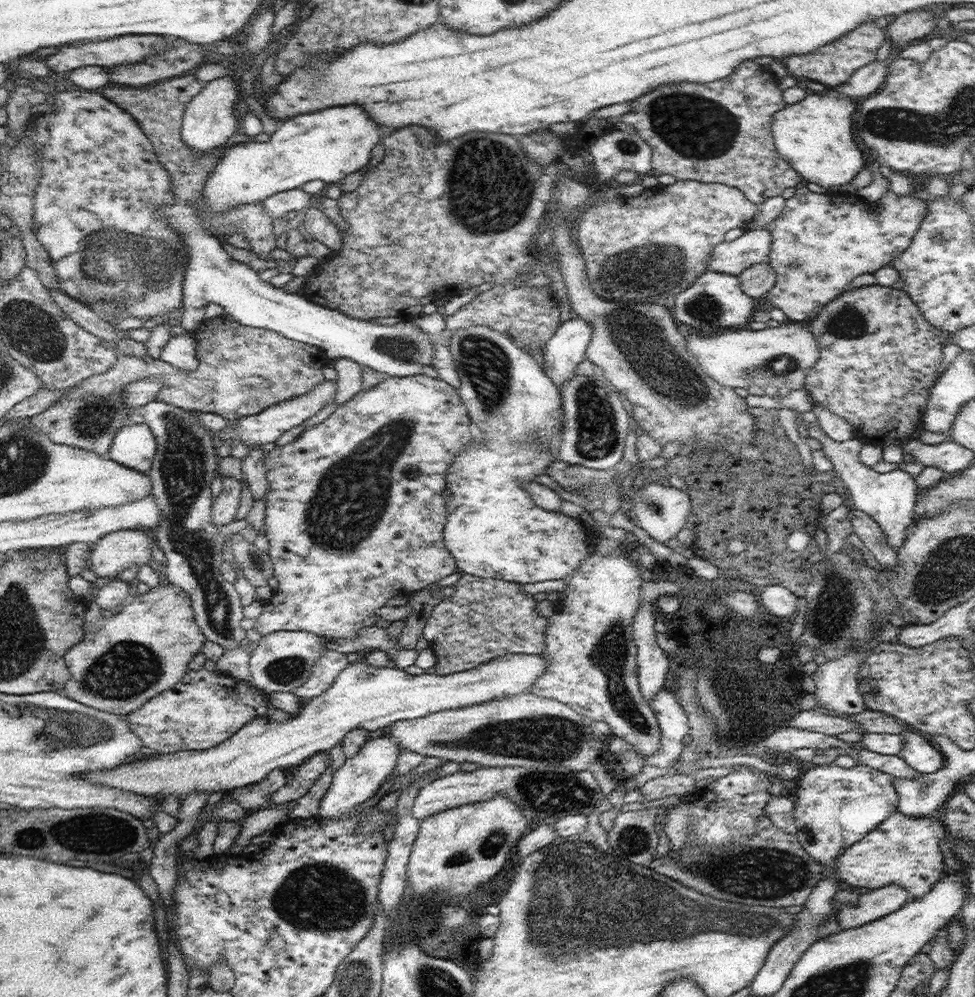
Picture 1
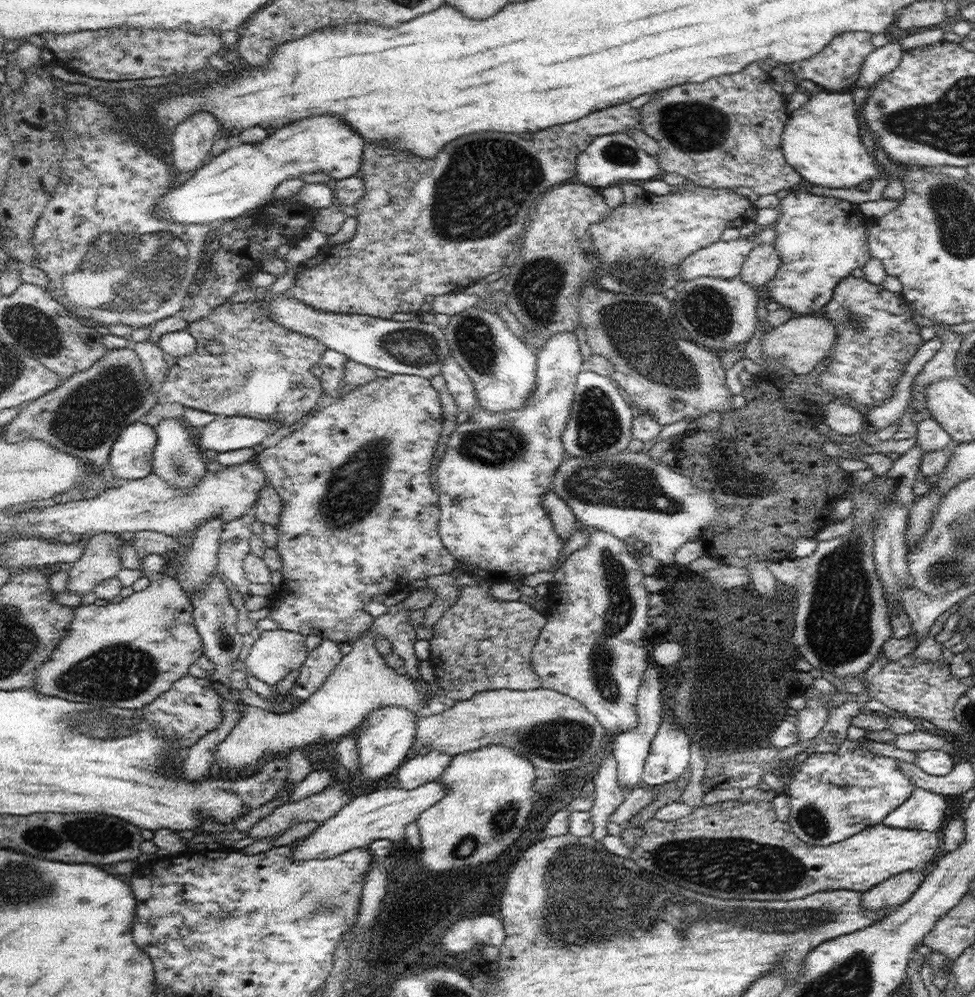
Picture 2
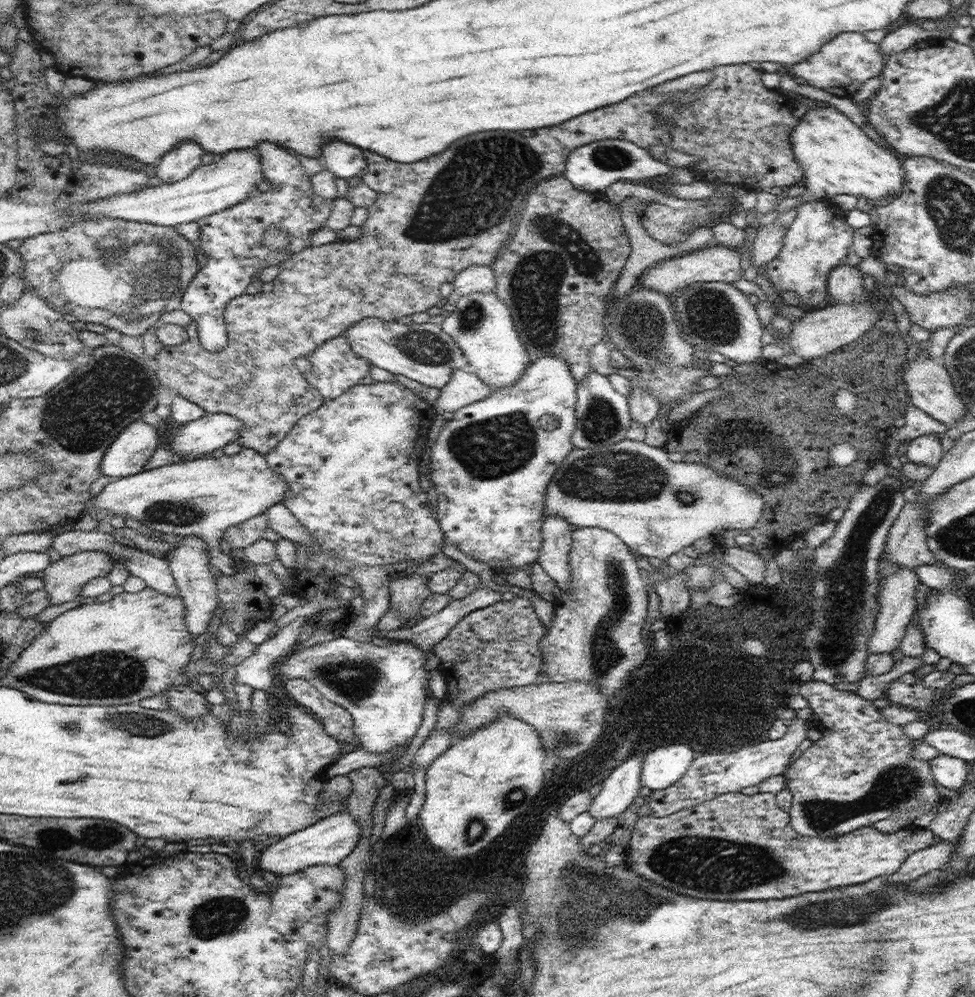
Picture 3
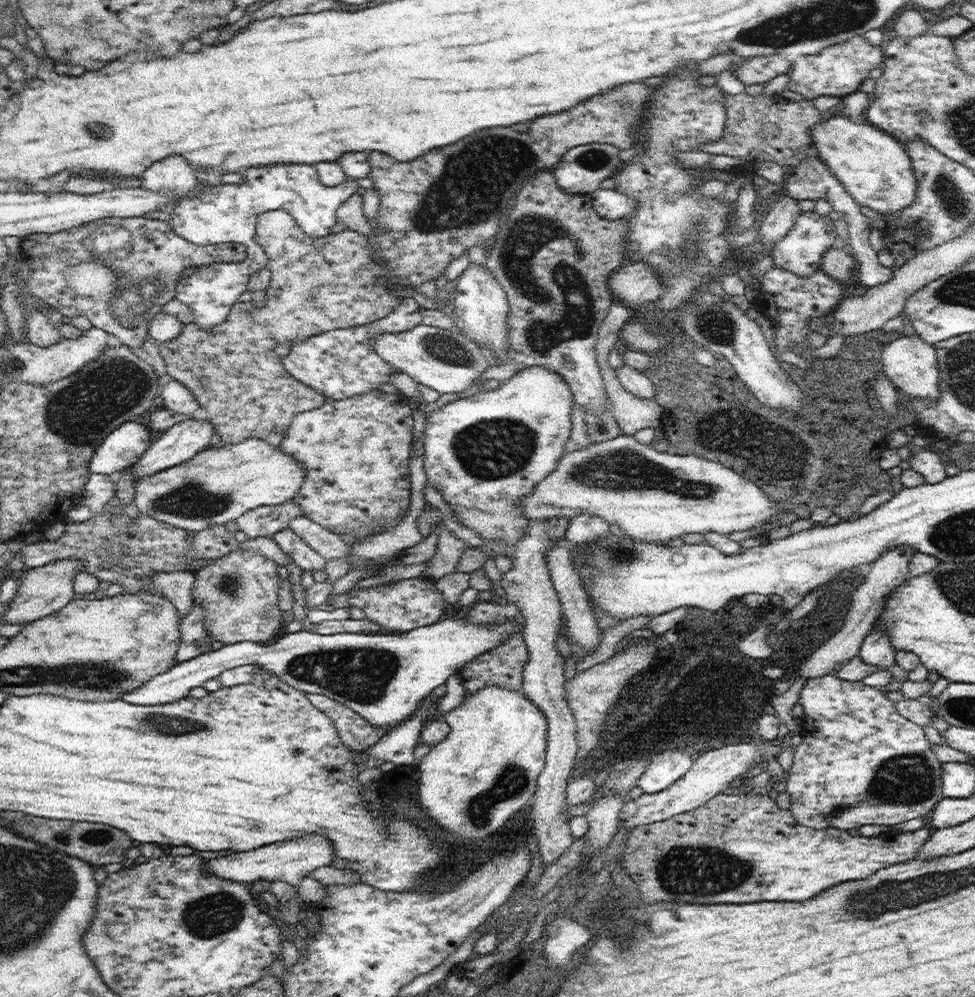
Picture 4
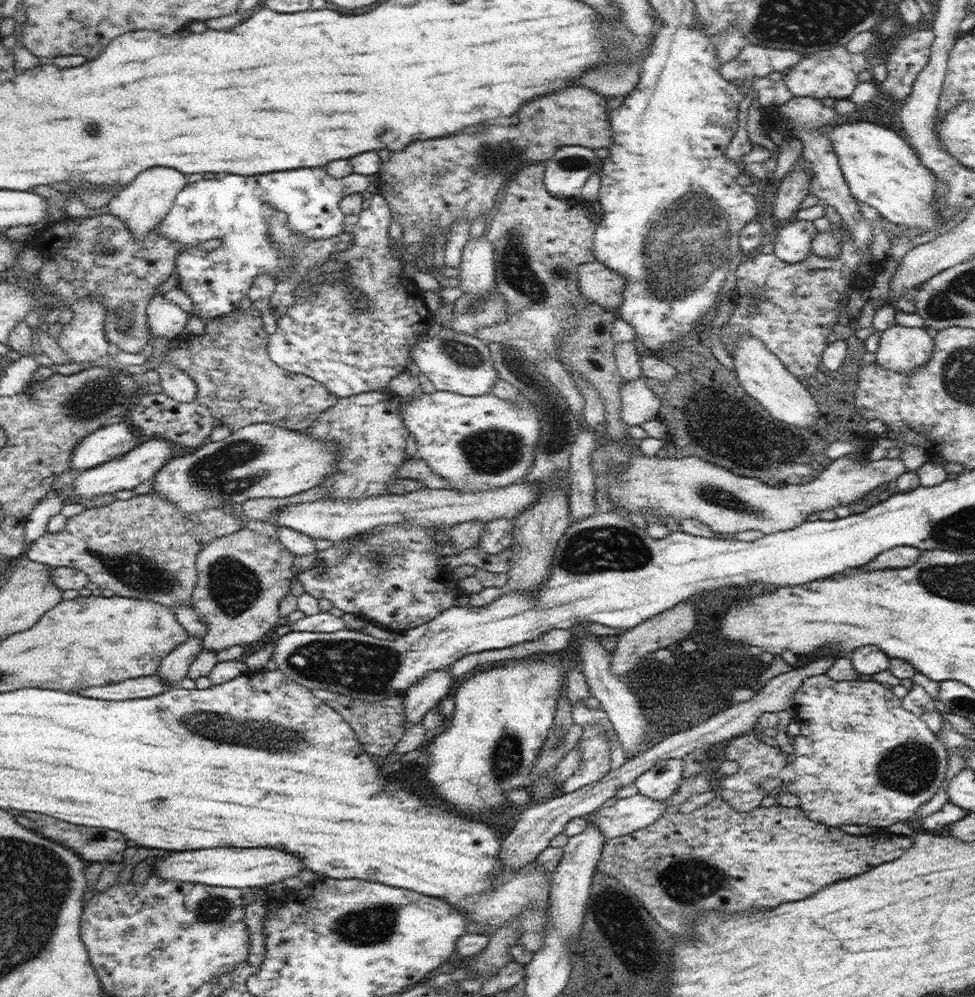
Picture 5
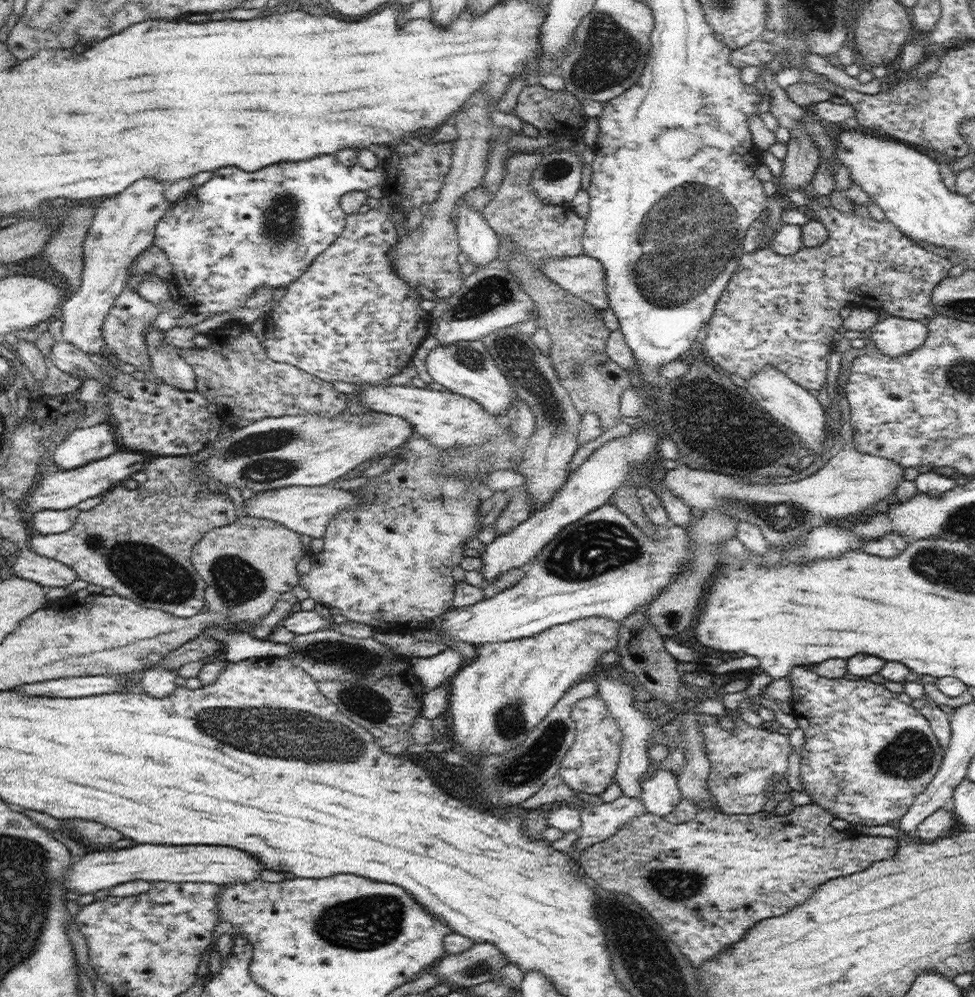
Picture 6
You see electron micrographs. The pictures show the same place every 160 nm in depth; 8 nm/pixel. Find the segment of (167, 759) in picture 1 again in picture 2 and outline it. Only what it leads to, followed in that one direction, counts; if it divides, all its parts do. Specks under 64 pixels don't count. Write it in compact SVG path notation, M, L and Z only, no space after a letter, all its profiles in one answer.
M371 628L361 634L361 638L353 641L352 651L342 657L333 668L332 674L309 700L302 702L295 711L286 709L277 713L256 706L246 705L241 712L237 725L230 734L216 747L214 762L218 766L240 768L240 772L255 769L261 761L266 760L264 754L286 754L292 749L315 745L324 740L336 740L340 736L352 734L365 722L365 718L380 707L402 707L410 713L419 714L439 690L435 681L428 683L422 679L415 681L386 663L377 651Z

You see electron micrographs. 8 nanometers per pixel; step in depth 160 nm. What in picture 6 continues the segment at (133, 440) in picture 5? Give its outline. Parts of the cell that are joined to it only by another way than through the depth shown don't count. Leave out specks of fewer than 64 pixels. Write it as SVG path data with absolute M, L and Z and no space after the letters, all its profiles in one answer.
M102 423L87 428L76 428L62 443L49 449L60 470L72 470L113 456L117 452L112 428Z

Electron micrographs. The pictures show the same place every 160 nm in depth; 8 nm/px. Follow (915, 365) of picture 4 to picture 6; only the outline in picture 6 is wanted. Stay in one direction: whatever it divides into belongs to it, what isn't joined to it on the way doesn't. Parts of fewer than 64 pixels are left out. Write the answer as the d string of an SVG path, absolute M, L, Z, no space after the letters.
M885 315L871 329L871 340L886 356L904 356L920 348L927 339L927 326L920 320Z

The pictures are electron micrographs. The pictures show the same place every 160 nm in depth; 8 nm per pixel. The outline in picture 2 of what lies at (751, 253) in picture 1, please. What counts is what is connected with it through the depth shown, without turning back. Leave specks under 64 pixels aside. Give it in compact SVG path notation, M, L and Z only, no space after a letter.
M776 226L761 228L754 236L741 236L738 240L718 240L693 252L683 260L679 273L684 281L700 277L733 279L741 274L741 265L750 252L761 242L773 244L776 240Z

